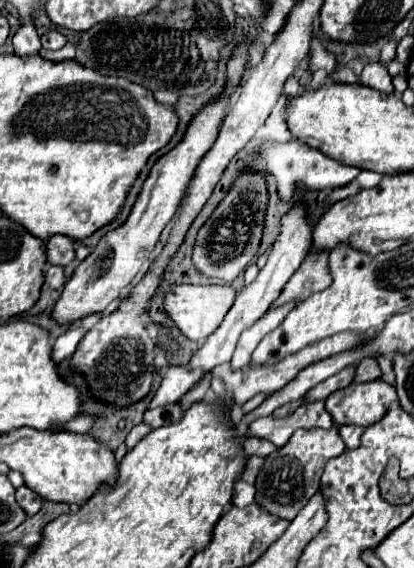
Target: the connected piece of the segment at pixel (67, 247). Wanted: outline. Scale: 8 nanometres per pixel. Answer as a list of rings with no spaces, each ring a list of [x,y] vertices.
[[[50,236],[44,242],[44,250],[46,250],[46,264],[50,266],[66,266],[74,260],[74,246],[72,246],[72,238],[68,236]]]

